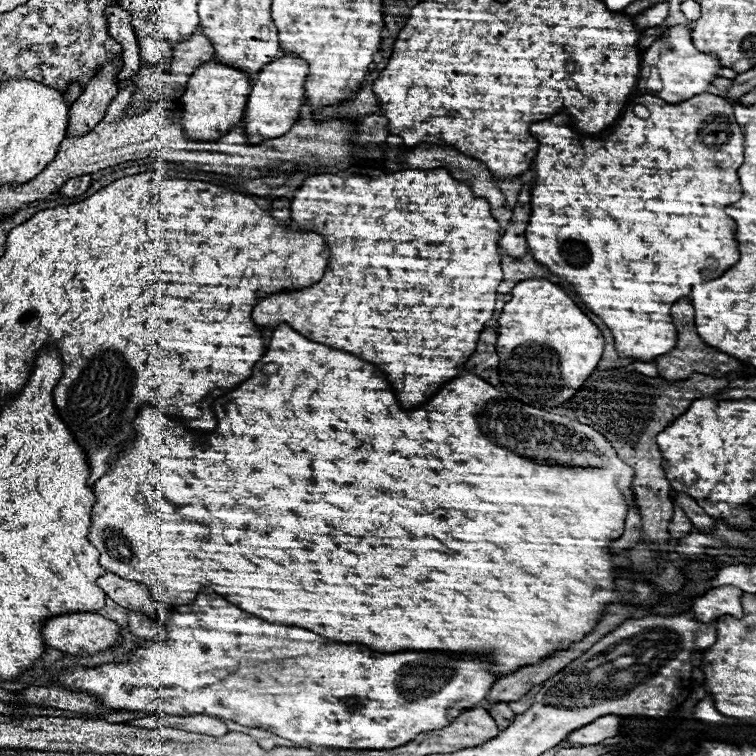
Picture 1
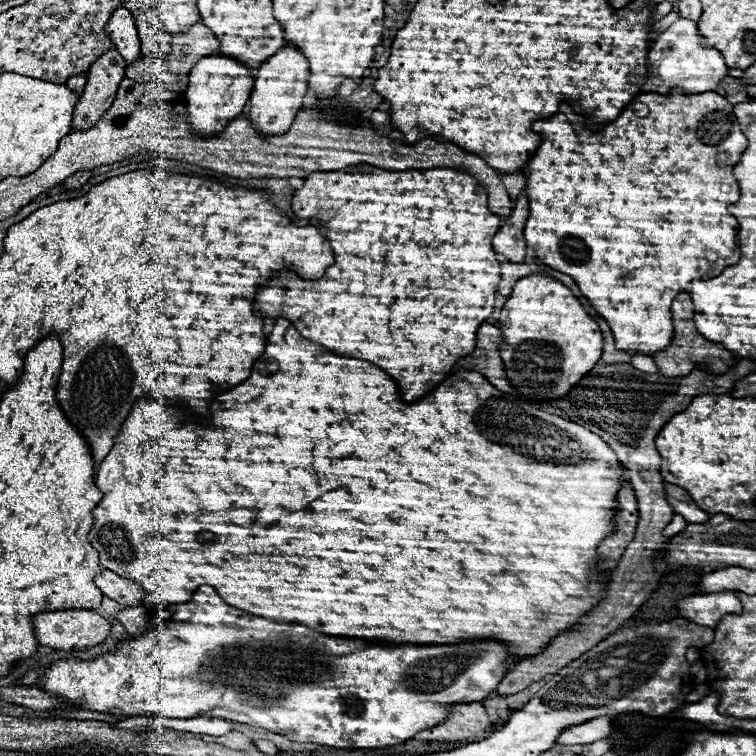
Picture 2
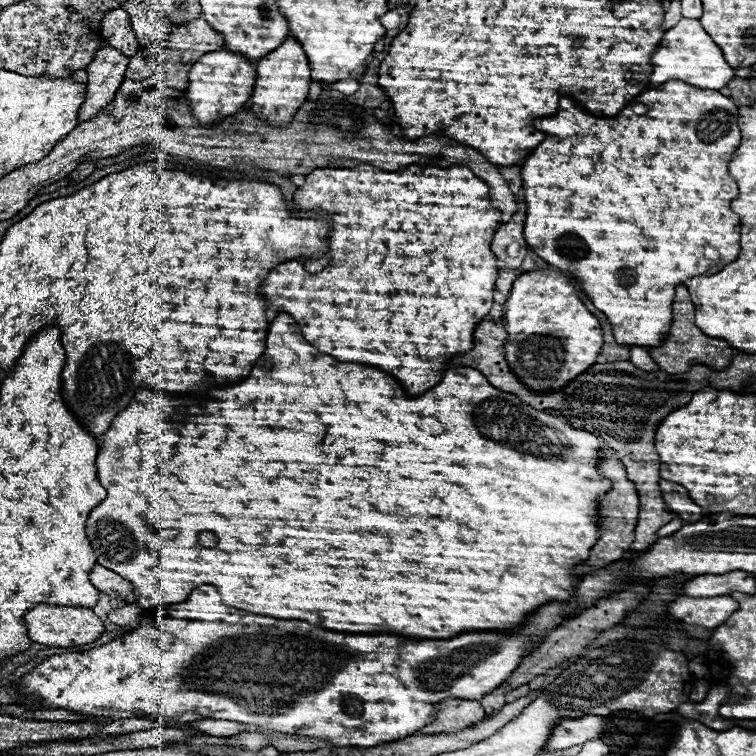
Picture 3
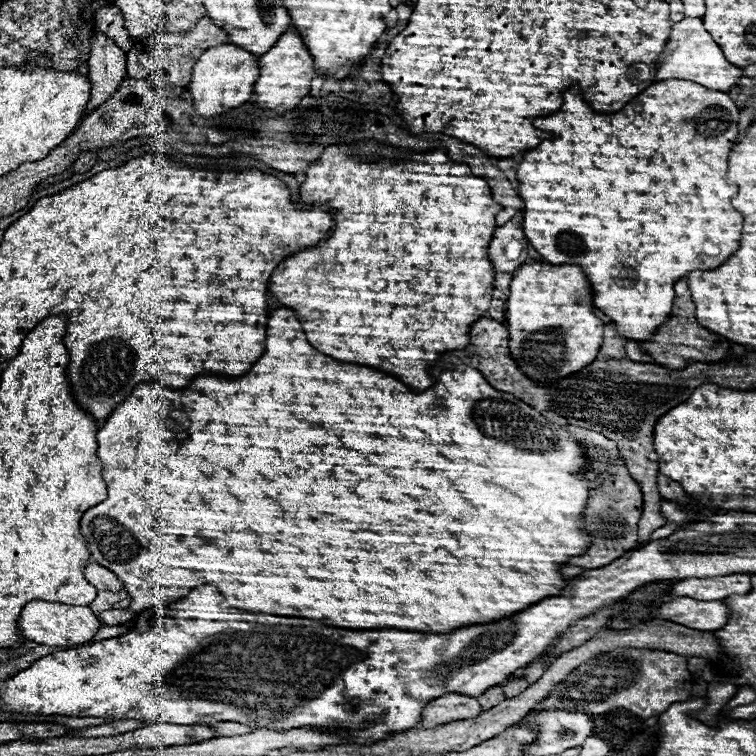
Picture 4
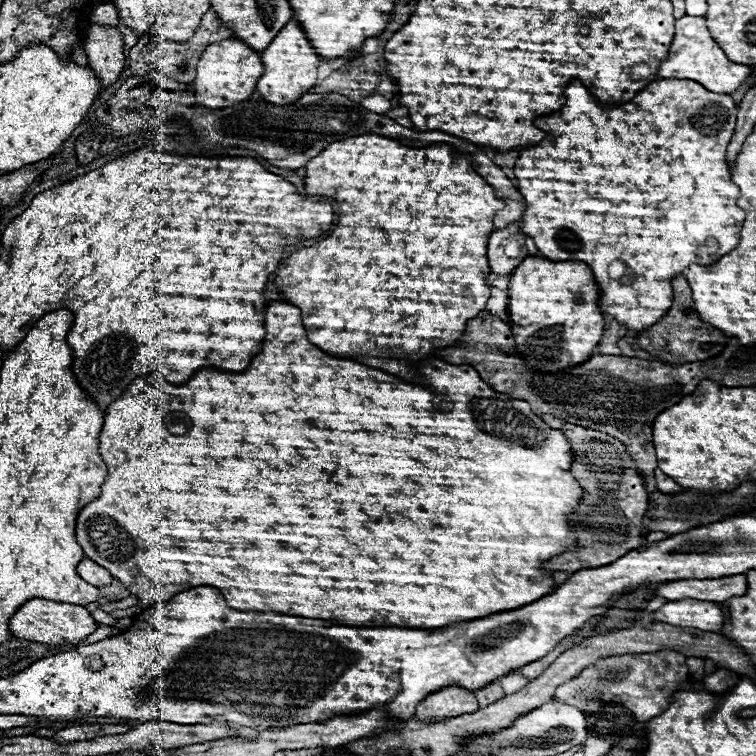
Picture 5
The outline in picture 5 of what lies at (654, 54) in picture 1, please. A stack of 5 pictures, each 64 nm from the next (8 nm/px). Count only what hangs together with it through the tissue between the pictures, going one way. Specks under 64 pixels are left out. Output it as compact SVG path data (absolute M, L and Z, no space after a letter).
M684 16L676 20L676 32L672 46L668 50L668 58L662 60L658 68L658 78L680 78L680 80L694 80L702 84L710 92L718 94L732 94L738 86L750 78L750 66L730 62L722 48L712 40L710 32L706 30L706 20L702 16Z

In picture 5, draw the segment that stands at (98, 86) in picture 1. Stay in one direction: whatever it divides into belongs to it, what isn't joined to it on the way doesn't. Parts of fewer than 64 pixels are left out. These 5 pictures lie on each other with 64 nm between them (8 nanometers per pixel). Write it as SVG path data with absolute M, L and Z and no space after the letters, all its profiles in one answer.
M90 26L86 32L88 66L100 80L100 90L110 88L124 70L124 44L118 30L108 26Z

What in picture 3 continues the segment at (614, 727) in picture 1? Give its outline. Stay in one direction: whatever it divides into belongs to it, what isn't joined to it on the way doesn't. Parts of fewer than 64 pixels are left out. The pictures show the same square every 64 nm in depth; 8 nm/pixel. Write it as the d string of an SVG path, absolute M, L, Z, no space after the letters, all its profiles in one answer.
M584 716L578 720L562 720L554 730L546 744L546 750L566 750L576 744L584 744L588 740L600 738L604 732L602 716Z

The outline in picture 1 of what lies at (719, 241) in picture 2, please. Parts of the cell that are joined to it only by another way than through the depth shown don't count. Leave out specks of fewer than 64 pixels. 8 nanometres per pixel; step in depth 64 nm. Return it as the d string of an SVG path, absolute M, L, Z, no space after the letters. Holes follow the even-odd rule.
M708 92L696 94L694 98L684 100L680 104L668 104L668 102L660 100L658 96L638 96L630 102L630 106L624 112L616 130L604 140L578 136L576 130L572 128L572 124L568 122L566 112L556 114L550 120L532 124L530 132L532 132L532 136L536 136L538 144L540 144L538 156L534 160L536 162L536 184L532 188L532 216L530 216L530 222L526 228L526 240L528 240L528 248L534 256L534 260L538 264L546 266L552 274L566 280L572 286L572 290L582 298L582 302L612 330L614 344L616 344L620 358L654 362L656 356L662 356L664 352L670 352L676 346L676 328L670 318L670 306L680 298L688 298L690 288L694 284L708 282L712 278L722 276L738 260L736 222L724 212L726 206L730 206L742 198L742 188L740 188L736 172L742 164L744 146L742 146L742 130L734 120L732 104L726 102L724 98L708 94ZM634 104L644 104L650 110L650 118L642 120L642 118L634 116L632 114Z

